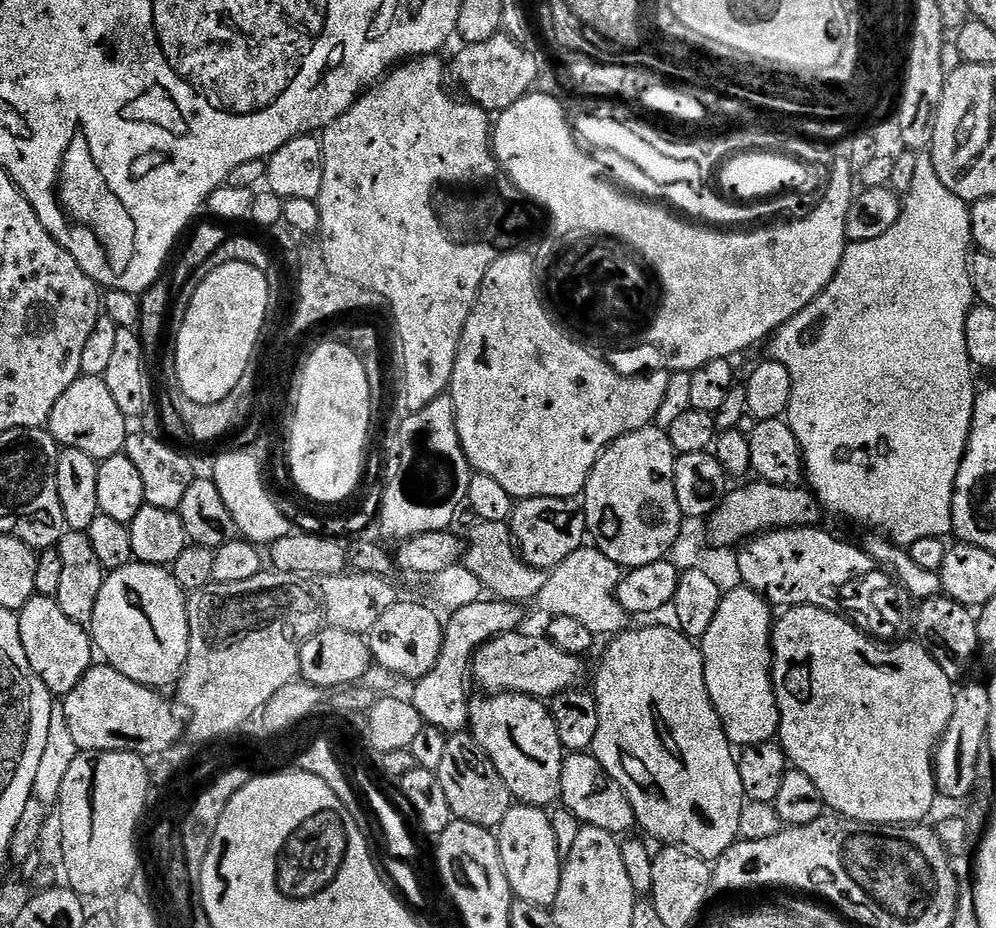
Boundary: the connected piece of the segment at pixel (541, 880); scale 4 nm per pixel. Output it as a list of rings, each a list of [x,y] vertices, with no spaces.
[[[517,803],[506,818],[502,818],[500,828],[502,830],[495,833],[495,838],[502,858],[502,870],[506,870],[506,882],[510,882],[513,897],[539,908],[551,909],[554,898],[558,898],[562,867],[551,815],[543,808]]]

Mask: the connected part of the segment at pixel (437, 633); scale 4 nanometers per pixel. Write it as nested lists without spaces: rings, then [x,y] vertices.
[[[397,602],[374,626],[367,637],[368,647],[372,649],[373,661],[405,681],[421,680],[438,662],[438,654],[444,641],[444,624],[424,604],[404,604]]]

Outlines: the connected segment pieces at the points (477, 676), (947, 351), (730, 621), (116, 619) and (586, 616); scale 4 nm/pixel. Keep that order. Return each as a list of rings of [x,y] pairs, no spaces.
[[[524,630],[495,636],[479,648],[472,657],[470,676],[488,694],[517,692],[520,696],[535,696],[550,700],[556,694],[579,689],[586,676],[585,661],[558,649],[547,635],[527,636]]]
[[[917,155],[918,166],[914,169],[914,182],[910,190],[903,193],[902,207],[898,222],[882,234],[882,238],[870,238],[870,242],[849,243],[844,251],[842,262],[836,271],[836,277],[790,322],[786,322],[771,337],[771,359],[776,360],[786,370],[790,370],[792,393],[786,419],[790,430],[794,430],[794,438],[798,438],[798,446],[804,455],[804,470],[811,491],[825,509],[828,508],[836,516],[845,516],[856,524],[865,524],[877,533],[883,534],[894,543],[907,546],[918,542],[918,538],[947,537],[952,532],[952,503],[954,502],[954,482],[958,478],[960,463],[968,449],[968,439],[972,429],[974,402],[978,395],[978,387],[972,381],[974,365],[966,350],[966,318],[977,303],[976,291],[972,285],[970,267],[970,244],[967,239],[956,240],[956,236],[971,237],[969,201],[958,198],[938,178],[938,170],[934,170],[931,155]]]
[[[751,588],[727,589],[721,595],[710,630],[698,644],[704,656],[710,702],[718,710],[726,738],[741,749],[775,741],[780,730],[780,711],[772,685],[772,612],[773,605]]]
[[[139,562],[122,566],[104,577],[104,585],[94,606],[90,635],[95,651],[99,655],[101,652],[105,656],[101,657],[111,667],[142,686],[164,690],[167,684],[175,685],[179,681],[180,674],[184,671],[184,663],[188,660],[190,626],[186,593],[167,567]]]
[[[594,546],[579,548],[565,562],[551,569],[546,585],[539,592],[536,606],[546,616],[570,617],[589,627],[593,637],[619,635],[630,624],[628,612],[622,610],[615,594],[623,576],[623,569]]]

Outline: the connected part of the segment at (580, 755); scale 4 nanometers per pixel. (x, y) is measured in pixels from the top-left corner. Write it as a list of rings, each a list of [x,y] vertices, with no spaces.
[[[588,750],[568,752],[565,755],[564,765],[562,766],[562,790],[560,791],[559,803],[566,810],[570,810],[570,814],[574,814],[574,818],[578,818],[581,825],[598,826],[598,830],[606,830],[611,836],[617,838],[628,834],[623,834],[623,832],[628,832],[631,828],[635,829],[637,827],[636,815],[622,790],[622,786],[618,786],[618,782],[614,782],[614,778],[610,778],[610,774],[606,774],[602,762],[598,762],[598,758]]]

